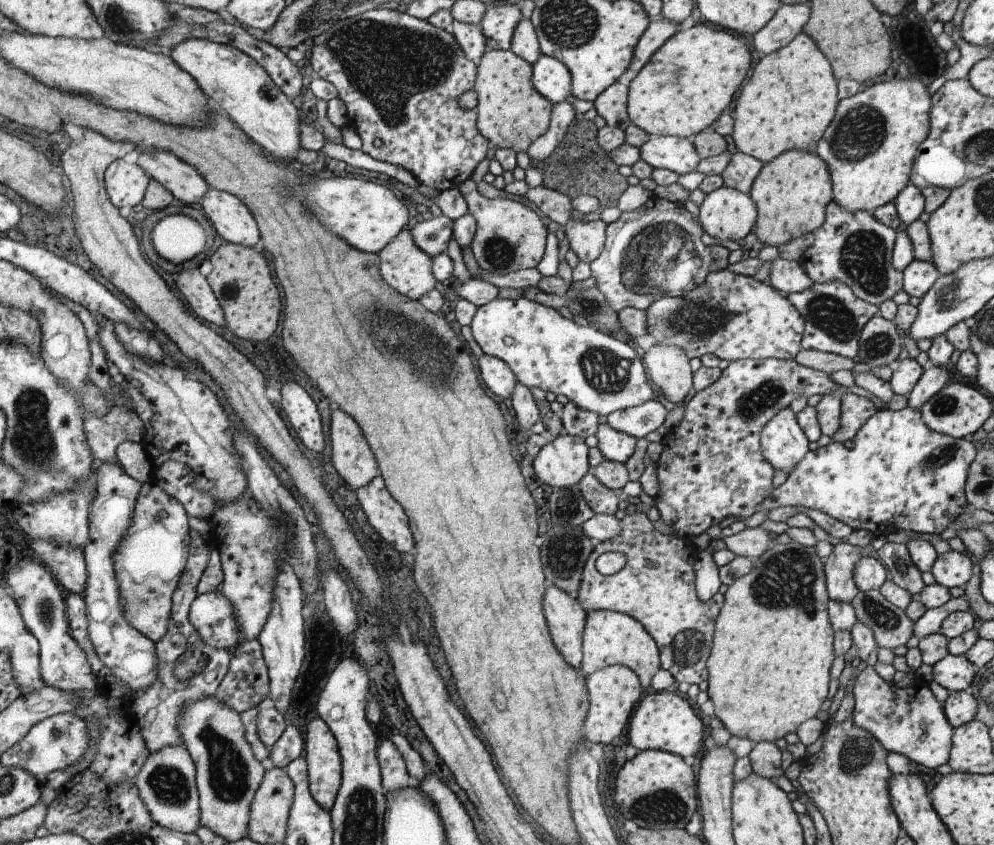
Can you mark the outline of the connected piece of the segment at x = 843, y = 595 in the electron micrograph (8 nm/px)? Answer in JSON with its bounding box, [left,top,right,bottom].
[824,540,862,603]

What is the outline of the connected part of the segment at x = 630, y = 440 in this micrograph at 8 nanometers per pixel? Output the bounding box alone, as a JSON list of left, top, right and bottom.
[595,423,638,463]

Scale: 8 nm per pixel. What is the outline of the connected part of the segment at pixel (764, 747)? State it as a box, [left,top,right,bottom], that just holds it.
[749,741,785,778]

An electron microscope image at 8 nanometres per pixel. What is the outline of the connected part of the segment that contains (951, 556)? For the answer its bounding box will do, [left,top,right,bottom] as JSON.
[930,549,973,589]

